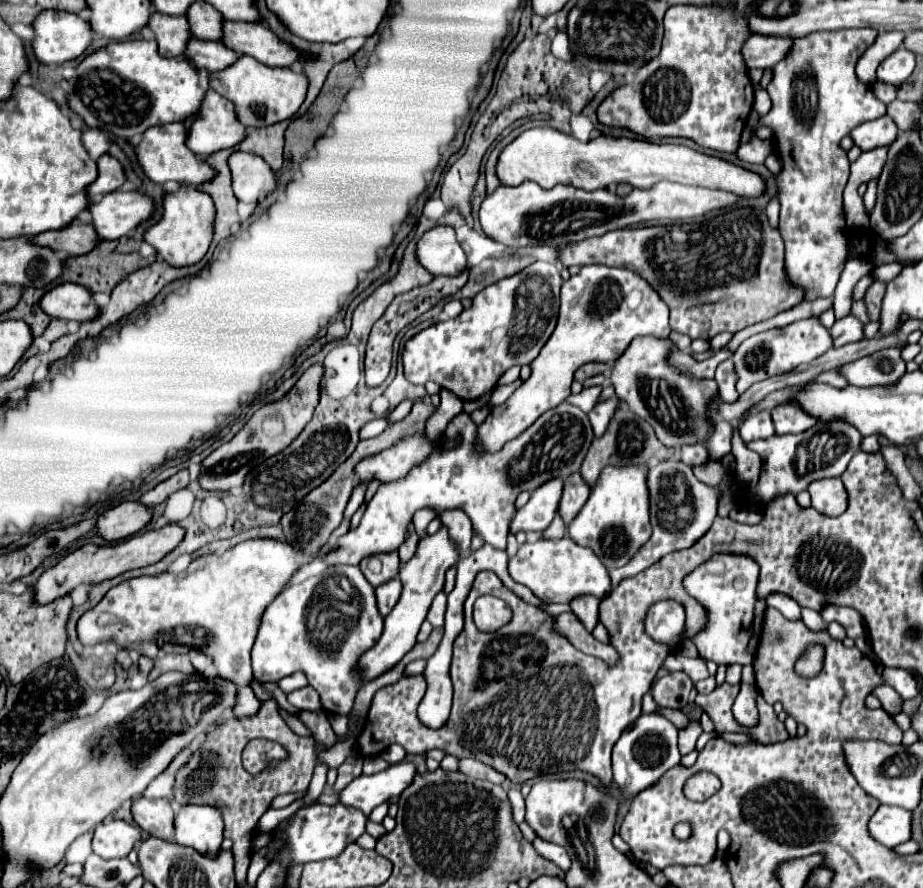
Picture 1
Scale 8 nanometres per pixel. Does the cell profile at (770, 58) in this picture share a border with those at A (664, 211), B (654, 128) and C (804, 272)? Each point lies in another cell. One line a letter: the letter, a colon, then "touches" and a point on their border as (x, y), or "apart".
A: apart
B: touches (742, 55)
C: touches (786, 55)

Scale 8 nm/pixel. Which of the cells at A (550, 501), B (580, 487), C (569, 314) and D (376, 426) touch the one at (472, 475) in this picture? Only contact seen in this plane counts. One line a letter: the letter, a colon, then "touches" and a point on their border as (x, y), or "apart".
A: touches (548, 480)
B: touches (571, 474)
C: touches (515, 436)
D: apart

